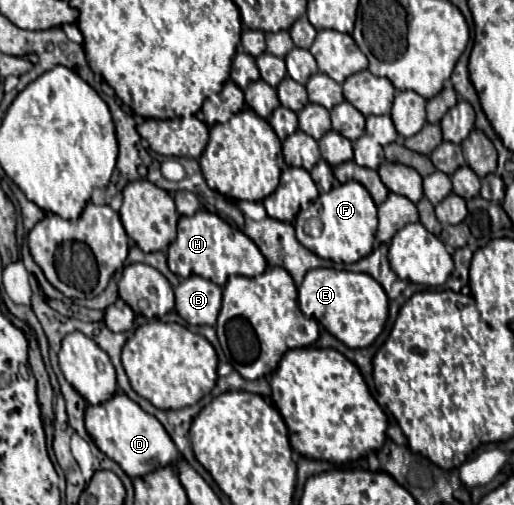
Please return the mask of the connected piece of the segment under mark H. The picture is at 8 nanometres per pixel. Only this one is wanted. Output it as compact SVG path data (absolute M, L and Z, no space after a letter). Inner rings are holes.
M199 209L193 217L181 217L177 224L177 239L169 245L167 251L169 269L179 277L199 275L203 279L213 281L215 285L223 287L229 275L243 275L243 277L257 277L267 269L267 261L257 249L257 245L239 229L231 227L219 215Z

